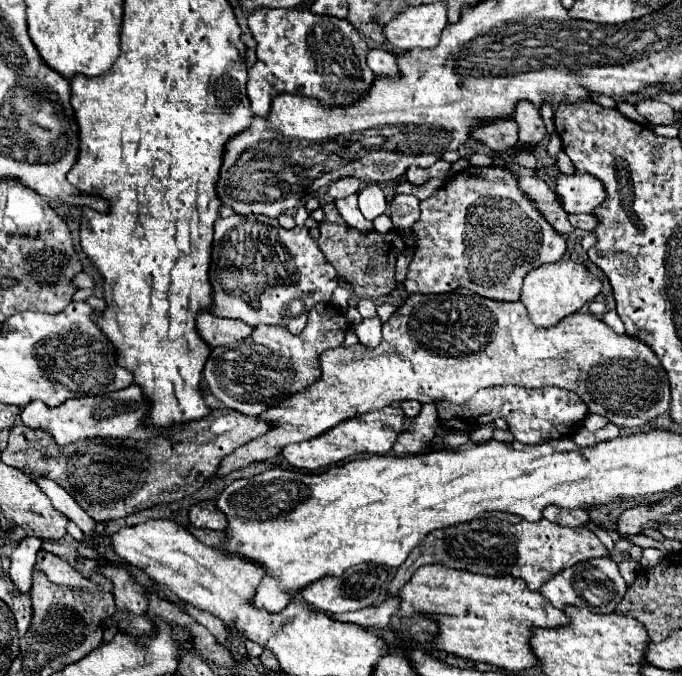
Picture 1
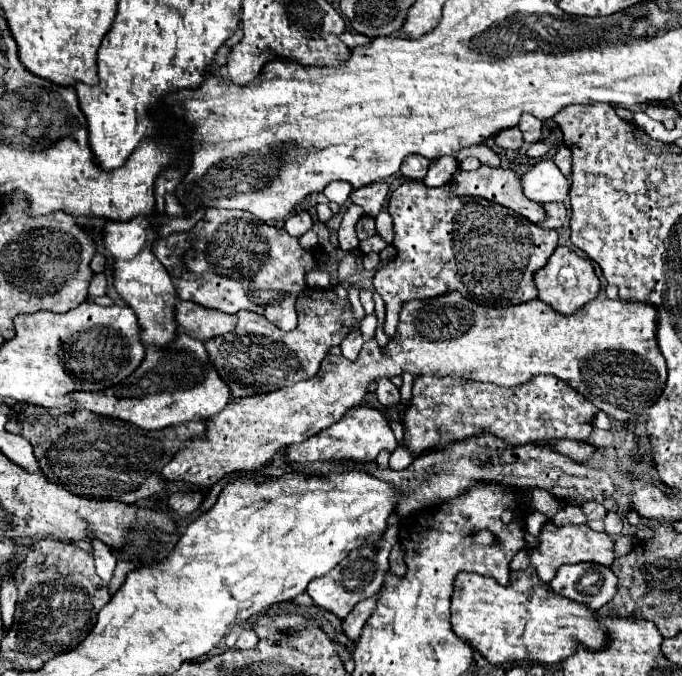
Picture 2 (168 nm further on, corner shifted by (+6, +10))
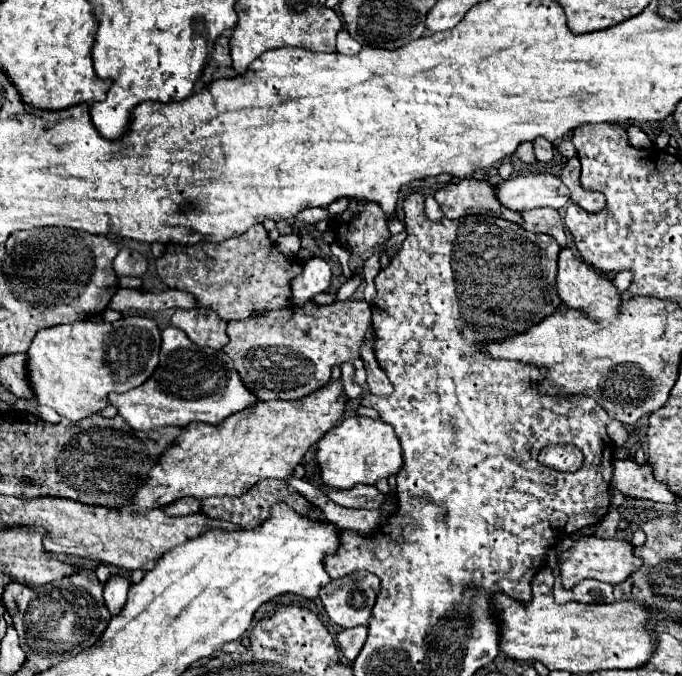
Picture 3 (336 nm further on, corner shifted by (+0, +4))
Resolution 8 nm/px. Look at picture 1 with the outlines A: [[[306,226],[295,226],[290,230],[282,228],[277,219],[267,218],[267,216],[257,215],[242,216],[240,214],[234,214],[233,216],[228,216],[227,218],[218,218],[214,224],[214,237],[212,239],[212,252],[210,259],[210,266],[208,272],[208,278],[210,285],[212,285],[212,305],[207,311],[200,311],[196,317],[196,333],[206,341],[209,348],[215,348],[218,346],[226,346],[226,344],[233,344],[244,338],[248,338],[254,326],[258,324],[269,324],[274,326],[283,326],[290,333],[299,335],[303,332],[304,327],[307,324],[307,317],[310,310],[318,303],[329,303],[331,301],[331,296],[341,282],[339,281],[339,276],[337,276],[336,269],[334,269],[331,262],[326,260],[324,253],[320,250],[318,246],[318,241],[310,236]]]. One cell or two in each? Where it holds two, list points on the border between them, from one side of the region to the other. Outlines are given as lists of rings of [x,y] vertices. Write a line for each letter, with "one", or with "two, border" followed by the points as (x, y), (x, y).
A: two, border (207, 310), (220, 317), (240, 319), (252, 327)

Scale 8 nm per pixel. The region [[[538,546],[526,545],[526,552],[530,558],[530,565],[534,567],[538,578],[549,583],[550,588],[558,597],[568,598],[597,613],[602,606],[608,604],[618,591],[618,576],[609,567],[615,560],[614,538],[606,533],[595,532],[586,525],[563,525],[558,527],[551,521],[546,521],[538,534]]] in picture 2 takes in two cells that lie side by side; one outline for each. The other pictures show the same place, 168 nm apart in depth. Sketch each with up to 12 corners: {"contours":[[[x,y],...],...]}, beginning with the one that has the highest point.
{"contours":[[[546,521],[526,545],[538,578],[564,564],[615,560],[614,538]],[[579,562],[558,568],[558,597],[596,614],[614,598],[609,566]]]}

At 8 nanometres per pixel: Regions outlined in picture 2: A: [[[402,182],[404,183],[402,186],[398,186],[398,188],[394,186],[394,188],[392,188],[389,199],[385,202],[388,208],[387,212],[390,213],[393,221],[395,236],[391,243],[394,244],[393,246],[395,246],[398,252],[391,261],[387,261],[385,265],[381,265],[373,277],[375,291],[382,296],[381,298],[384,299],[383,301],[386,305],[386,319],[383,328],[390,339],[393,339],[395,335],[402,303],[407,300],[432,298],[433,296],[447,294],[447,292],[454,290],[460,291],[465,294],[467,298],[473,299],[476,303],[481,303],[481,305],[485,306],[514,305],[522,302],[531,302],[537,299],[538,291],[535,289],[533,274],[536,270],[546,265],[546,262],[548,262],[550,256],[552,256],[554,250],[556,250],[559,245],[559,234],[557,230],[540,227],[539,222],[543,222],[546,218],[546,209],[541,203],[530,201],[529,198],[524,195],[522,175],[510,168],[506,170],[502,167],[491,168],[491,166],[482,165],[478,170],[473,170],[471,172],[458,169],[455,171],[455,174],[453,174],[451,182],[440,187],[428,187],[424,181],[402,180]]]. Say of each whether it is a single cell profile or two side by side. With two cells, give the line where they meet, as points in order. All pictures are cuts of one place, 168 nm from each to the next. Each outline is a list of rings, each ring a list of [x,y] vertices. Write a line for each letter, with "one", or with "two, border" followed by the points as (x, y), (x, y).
A: two, border (451, 181), (456, 185), (459, 194), (486, 197), (538, 223)

